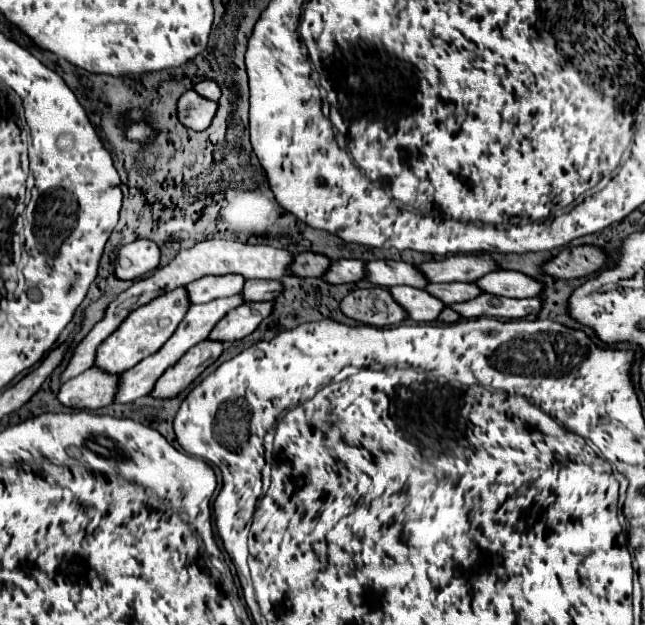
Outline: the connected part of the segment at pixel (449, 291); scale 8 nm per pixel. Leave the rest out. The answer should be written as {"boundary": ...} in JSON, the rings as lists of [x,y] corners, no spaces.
{"boundary":[[[427,284],[425,292],[431,296],[437,296],[443,300],[443,304],[455,304],[455,302],[465,302],[481,294],[481,290],[475,284]]]}

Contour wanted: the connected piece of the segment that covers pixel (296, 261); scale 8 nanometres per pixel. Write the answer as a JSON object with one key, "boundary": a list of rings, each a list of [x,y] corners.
{"boundary":[[[303,252],[293,258],[293,264],[289,266],[289,274],[299,276],[299,278],[309,278],[309,276],[321,276],[327,266],[331,264],[329,258],[313,252]]]}

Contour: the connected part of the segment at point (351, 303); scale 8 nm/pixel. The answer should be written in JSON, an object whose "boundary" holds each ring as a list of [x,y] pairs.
{"boundary":[[[357,288],[349,292],[341,300],[341,312],[359,322],[369,326],[397,326],[407,322],[405,310],[389,296],[387,288]]]}

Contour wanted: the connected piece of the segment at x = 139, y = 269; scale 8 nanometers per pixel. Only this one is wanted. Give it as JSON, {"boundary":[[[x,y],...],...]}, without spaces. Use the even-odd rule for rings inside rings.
{"boundary":[[[135,240],[125,244],[115,258],[115,276],[119,280],[137,280],[159,266],[159,248],[151,240]]]}

